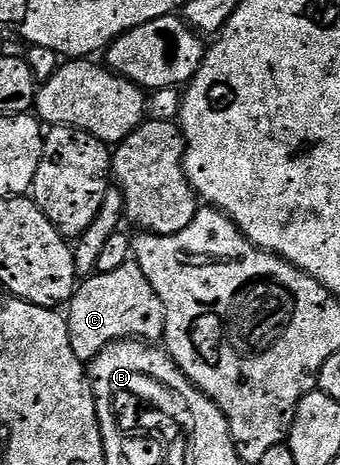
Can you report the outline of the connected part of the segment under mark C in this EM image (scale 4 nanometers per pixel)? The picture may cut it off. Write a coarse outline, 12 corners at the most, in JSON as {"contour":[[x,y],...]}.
{"contour":[[135,261],[88,276],[67,304],[86,365],[122,339],[165,334],[163,301]]}

